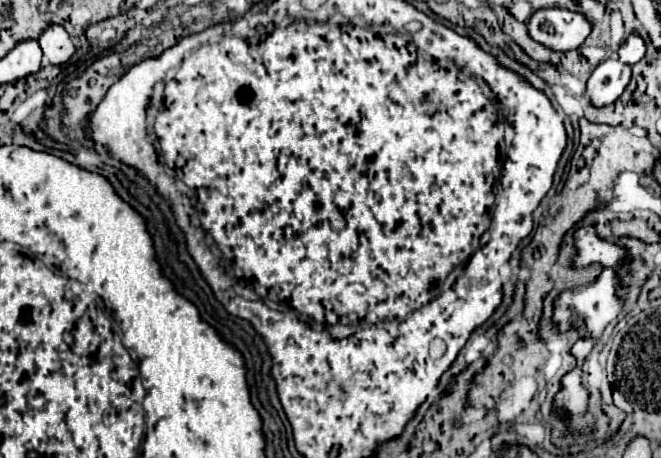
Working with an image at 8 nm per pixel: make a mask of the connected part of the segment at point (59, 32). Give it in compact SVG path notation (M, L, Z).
M50 24L38 38L40 48L50 64L64 64L74 54L74 44L60 24Z

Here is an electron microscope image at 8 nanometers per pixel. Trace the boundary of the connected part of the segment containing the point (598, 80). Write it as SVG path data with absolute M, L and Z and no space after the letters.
M616 56L604 60L588 78L588 96L594 106L612 104L628 86L632 68L622 64Z

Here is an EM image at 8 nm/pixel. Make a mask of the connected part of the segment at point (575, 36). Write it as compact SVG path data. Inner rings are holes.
M544 8L536 10L530 18L530 36L560 52L576 50L592 32L592 24L580 12L572 12L566 8Z

